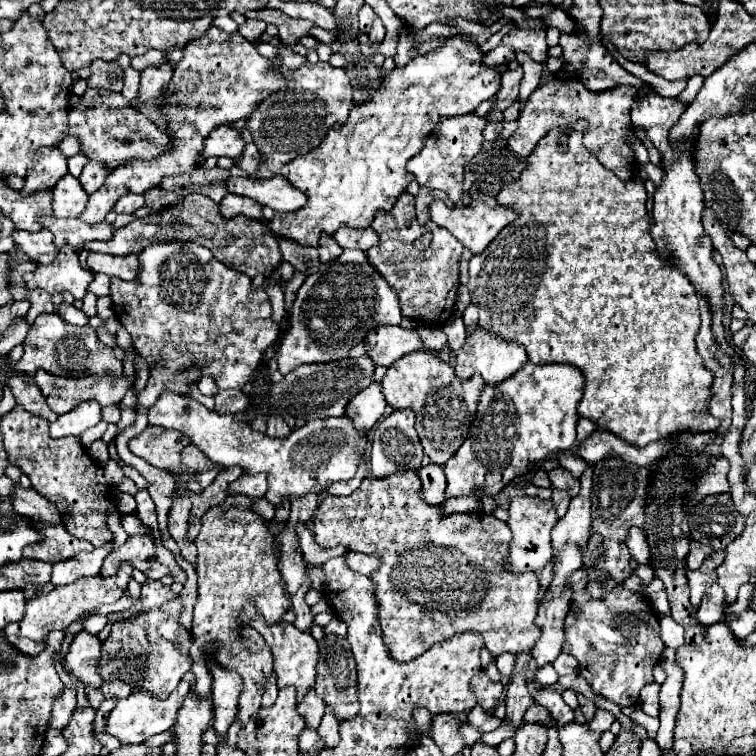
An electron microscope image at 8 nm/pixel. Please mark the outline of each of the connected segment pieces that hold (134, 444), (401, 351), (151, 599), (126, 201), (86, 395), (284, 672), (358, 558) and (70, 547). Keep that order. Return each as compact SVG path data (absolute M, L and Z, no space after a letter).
M147 426L139 436L129 440L129 450L135 456L141 456L151 466L167 470L175 476L181 474L197 474L183 466L181 450L191 442L181 432L171 432L167 428L151 428Z
M389 324L375 326L363 342L367 348L367 356L379 366L391 366L395 360L409 352L425 350L415 330L405 330L401 326Z
M148 579L141 587L141 604L143 608L139 614L151 610L151 608L161 608L165 602L175 598L175 594L169 592L169 586L162 584L160 580Z
M127 194L127 196L123 196L115 206L113 206L113 210L117 212L117 214L133 214L137 208L141 208L145 204L145 198L141 196L141 194Z
M37 370L35 382L45 396L49 408L55 414L71 412L83 400L95 400L101 406L119 404L123 394L133 384L127 376L121 378L99 378L99 376L85 376L85 378L59 378L51 376L49 372Z
M245 602L243 606L243 616L259 616L255 620L249 622L251 628L255 628L265 642L271 646L273 658L275 658L275 674L277 674L277 684L293 684L297 688L297 698L301 700L309 688L315 684L315 664L319 662L319 648L317 648L317 640L309 634L309 632L301 632L297 630L293 624L289 622L277 622L277 624L267 624L265 618L261 616L261 612L255 608L253 602Z
M347 552L345 562L347 562L347 566L349 566L351 570L355 570L355 572L359 572L359 574L369 576L369 574L371 574L371 568L379 566L379 556L365 556L365 554Z
M45 524L41 528L41 532L45 538L39 544L23 548L25 558L55 564L61 560L69 560L79 552L91 552L93 550L93 544L87 544L87 540L79 540L79 538L71 536L63 528L63 524Z

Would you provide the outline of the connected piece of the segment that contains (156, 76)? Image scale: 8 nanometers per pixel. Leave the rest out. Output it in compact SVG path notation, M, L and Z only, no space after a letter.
M163 62L157 68L147 68L141 72L141 86L137 94L137 102L149 102L155 100L163 94L163 90L167 88L169 80L171 80L171 66L169 62Z

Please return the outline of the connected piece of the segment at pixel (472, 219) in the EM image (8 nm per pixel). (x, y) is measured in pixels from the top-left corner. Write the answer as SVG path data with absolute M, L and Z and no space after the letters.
M479 196L475 200L471 200L469 206L465 208L447 208L443 200L433 200L431 202L431 220L441 226L447 228L465 248L469 248L473 254L481 254L489 242L513 220L517 218L517 214L505 206L501 206L493 196Z

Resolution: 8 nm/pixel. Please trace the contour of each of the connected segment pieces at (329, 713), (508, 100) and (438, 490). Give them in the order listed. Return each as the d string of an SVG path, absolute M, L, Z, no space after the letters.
M329 706L325 708L325 714L323 714L323 720L317 728L317 734L321 736L325 746L331 746L331 744L339 742L339 718L335 716L333 708L329 708Z
M515 68L515 70L507 70L503 76L501 76L501 88L497 92L497 100L493 104L493 108L499 108L499 110L505 110L507 106L511 106L517 96L519 96L519 84L521 84L521 78L523 78L523 68Z
M429 464L423 466L419 470L419 478L421 478L421 496L429 502L429 504L443 504L445 498L445 488L447 488L447 480L443 474L443 468L437 464Z

